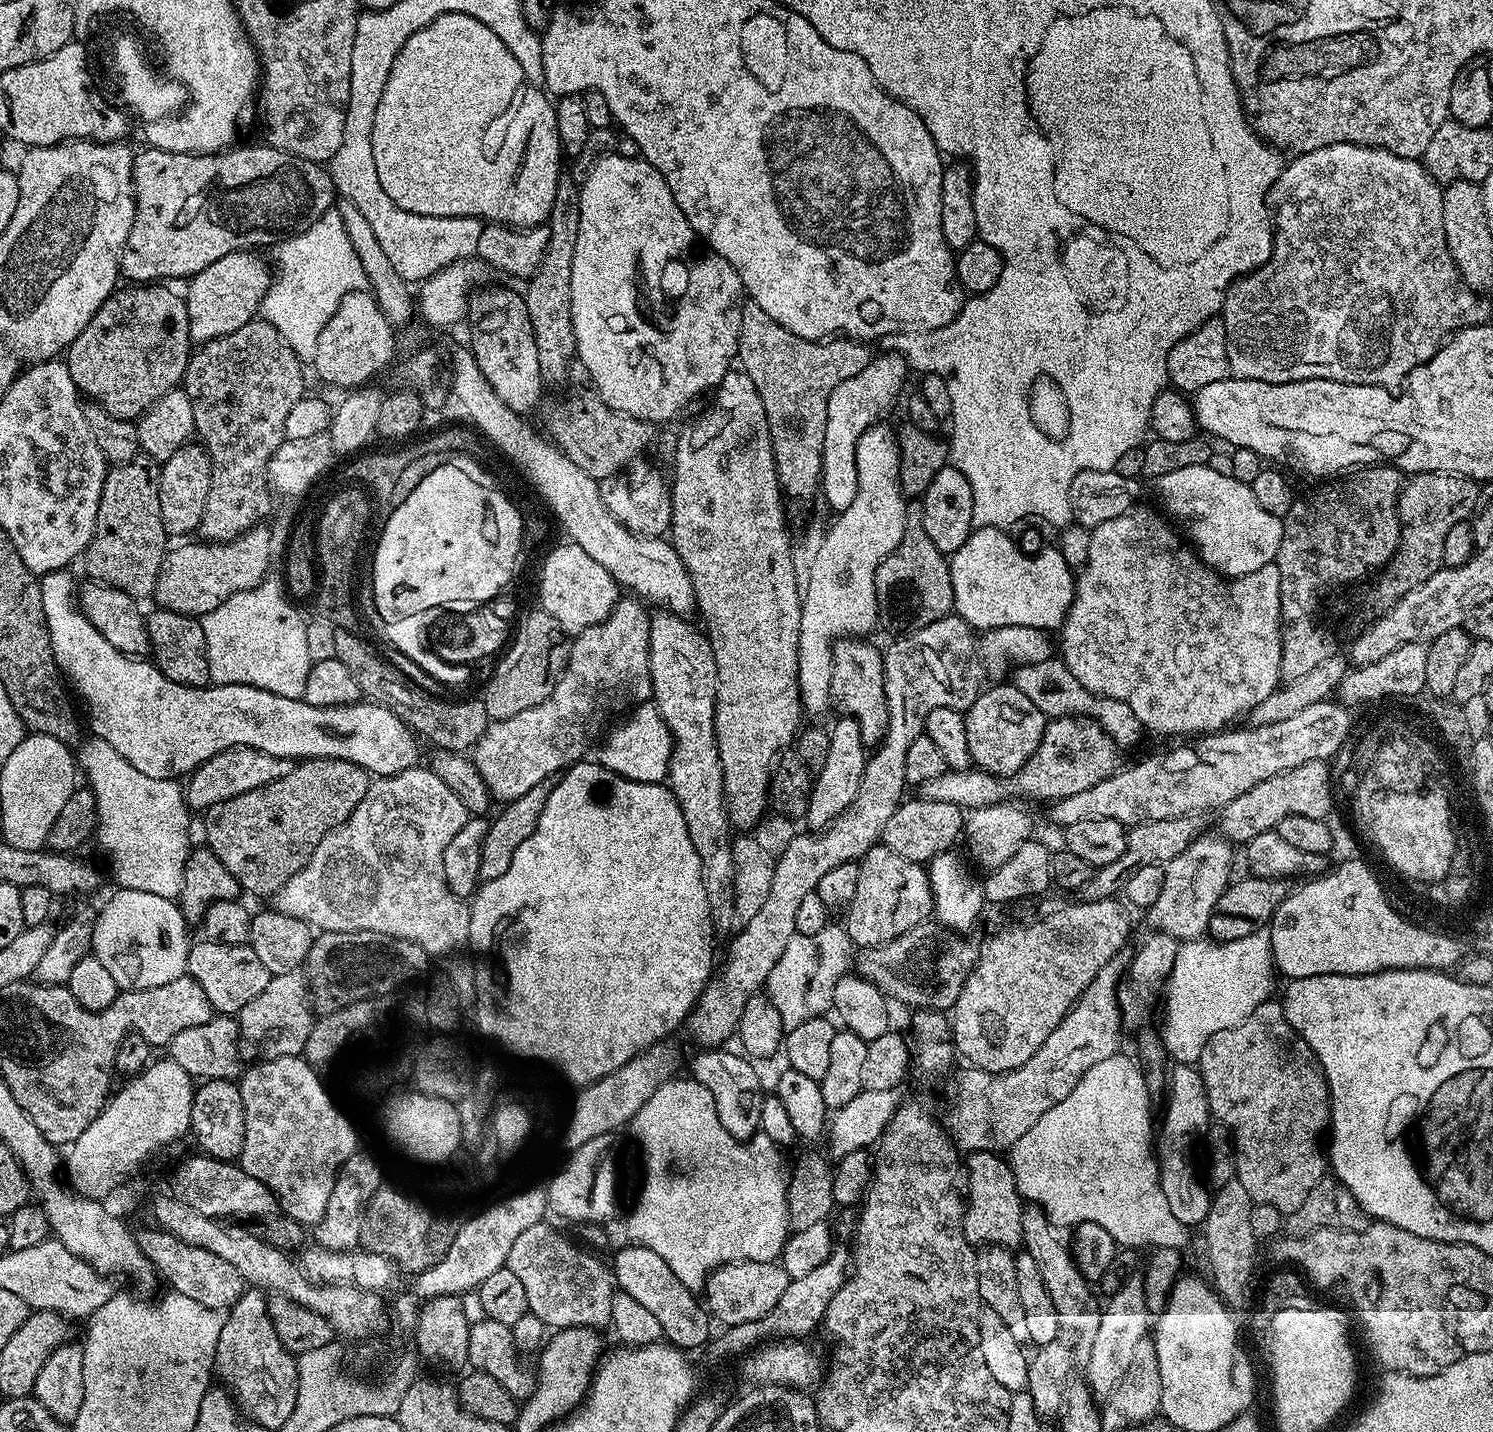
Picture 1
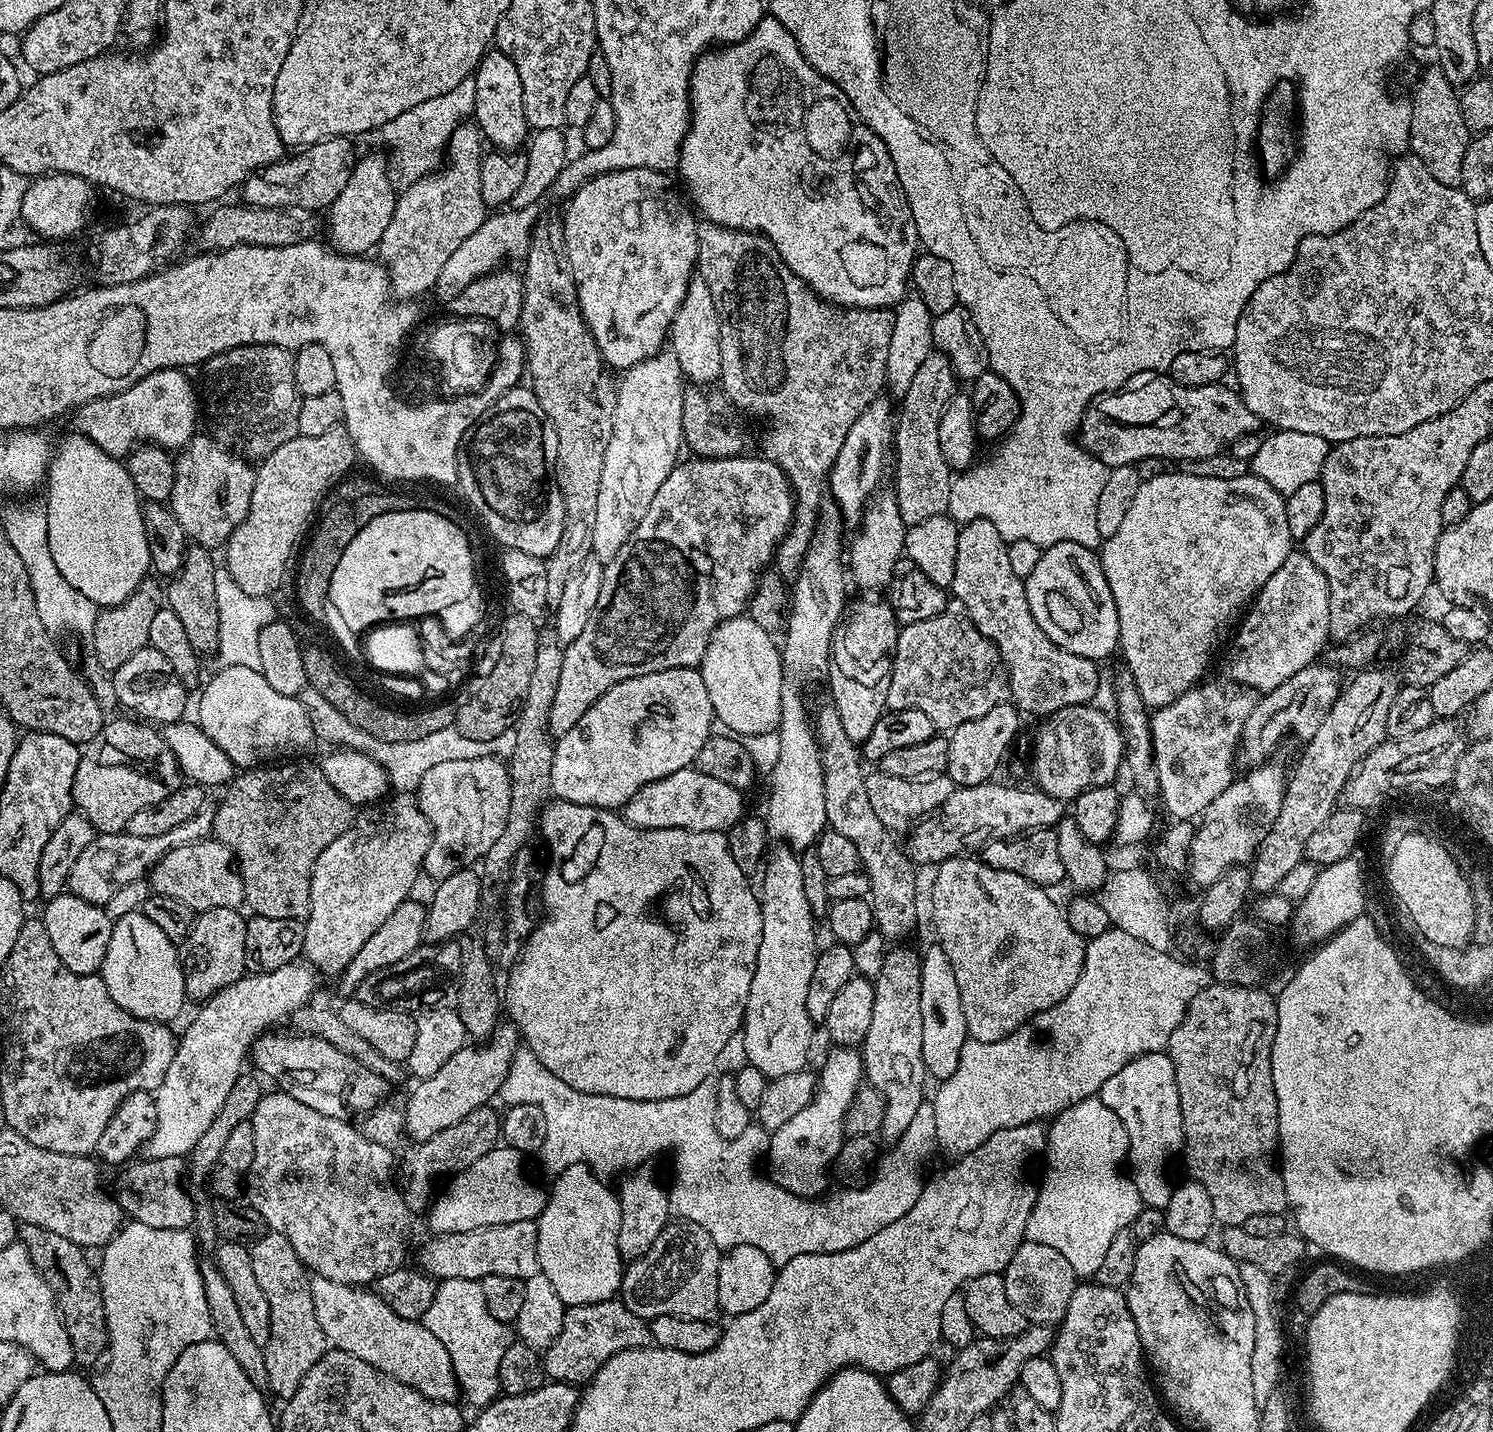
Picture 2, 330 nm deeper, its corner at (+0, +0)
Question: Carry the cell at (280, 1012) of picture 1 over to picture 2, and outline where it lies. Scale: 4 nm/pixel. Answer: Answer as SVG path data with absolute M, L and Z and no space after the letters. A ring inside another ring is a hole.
M396 794L385 798L355 813L352 825L346 829L322 854L318 854L318 862L314 862L314 870L310 878L310 914L304 921L303 959L316 969L332 978L339 977L346 970L350 958L362 950L366 938L398 910L403 900L413 895L412 887L416 879L422 876L424 859L430 850L432 827L422 814L420 801L412 794Z

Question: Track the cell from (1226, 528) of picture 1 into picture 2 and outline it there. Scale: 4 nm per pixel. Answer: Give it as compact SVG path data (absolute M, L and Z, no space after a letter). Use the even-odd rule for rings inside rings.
M1166 470L1158 478L1150 478L1143 481L1134 497L1134 503L1126 514L1118 534L1114 534L1108 540L1103 541L1098 555L1100 565L1106 574L1106 582L1110 582L1110 594L1114 594L1114 606L1118 610L1118 630L1120 642L1118 645L1119 655L1124 655L1123 664L1127 672L1132 675L1138 686L1138 694L1142 694L1144 703L1149 709L1165 708L1170 702L1174 702L1183 692L1197 687L1201 683L1204 671L1216 652L1216 647L1224 640L1228 628L1235 629L1241 623L1246 609L1256 599L1257 592L1261 592L1270 582L1270 574L1286 562L1286 558L1294 551L1294 541L1290 534L1290 526L1286 526L1285 497L1260 481L1254 475L1242 478L1194 478L1194 474L1182 474L1179 470Z

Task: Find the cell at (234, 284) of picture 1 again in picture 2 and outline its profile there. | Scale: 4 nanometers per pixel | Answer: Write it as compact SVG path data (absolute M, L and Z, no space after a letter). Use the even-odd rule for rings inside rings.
M383 151L380 152L372 152L369 156L361 155L359 159L357 159L354 170L350 174L350 182L346 182L346 190L342 190L342 194L338 194L338 198L334 198L332 207L327 209L327 243L331 245L335 251L341 252L344 256L364 256L365 254L371 253L368 251L370 251L371 248L373 251L373 249L379 245L382 234L386 234L386 226L390 226L390 218L394 218L394 206L396 205L398 192L394 187L389 157L385 155Z

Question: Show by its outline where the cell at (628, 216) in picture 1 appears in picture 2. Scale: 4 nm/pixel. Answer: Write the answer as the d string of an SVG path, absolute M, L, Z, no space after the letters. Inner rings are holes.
M649 168L595 176L571 196L567 201L568 213L562 216L564 245L574 274L580 309L605 365L612 370L632 368L665 347L672 320L678 314L678 306L682 306L682 298L686 298L688 283L697 271L698 220L693 209L676 197L668 179L665 173Z

